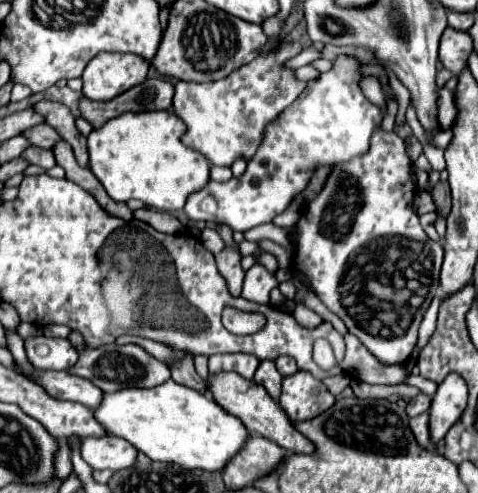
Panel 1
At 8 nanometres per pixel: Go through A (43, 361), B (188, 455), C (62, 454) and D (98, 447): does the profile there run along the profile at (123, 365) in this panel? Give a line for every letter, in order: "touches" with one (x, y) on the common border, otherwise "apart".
A: touches (77, 349)
B: touches (138, 387)
C: apart
D: apart

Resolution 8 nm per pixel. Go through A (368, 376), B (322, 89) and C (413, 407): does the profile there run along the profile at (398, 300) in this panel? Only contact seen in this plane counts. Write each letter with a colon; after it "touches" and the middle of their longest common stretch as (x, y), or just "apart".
A: touches (373, 352)
B: touches (361, 154)
C: apart

